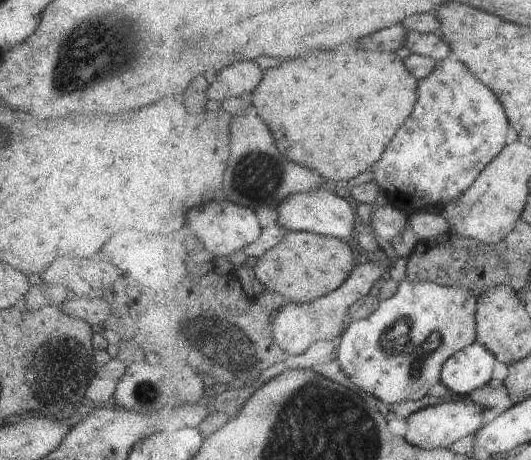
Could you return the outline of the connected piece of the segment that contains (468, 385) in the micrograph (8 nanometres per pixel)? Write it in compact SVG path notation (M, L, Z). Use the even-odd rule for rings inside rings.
M478 341L456 353L444 365L442 383L456 394L469 397L493 379L498 358Z

